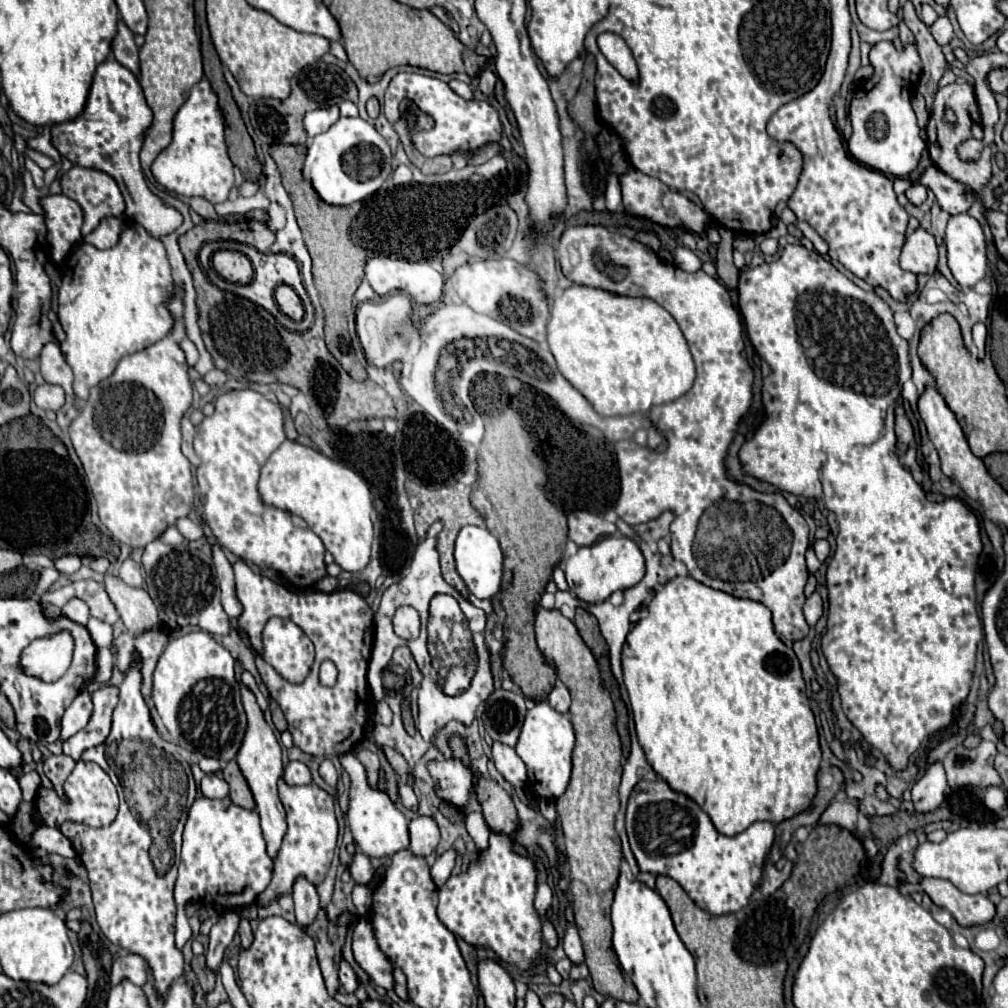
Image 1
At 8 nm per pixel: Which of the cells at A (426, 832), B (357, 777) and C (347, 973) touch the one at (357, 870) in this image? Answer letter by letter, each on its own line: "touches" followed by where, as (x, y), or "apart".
A: apart
B: touches (364, 853)
C: apart

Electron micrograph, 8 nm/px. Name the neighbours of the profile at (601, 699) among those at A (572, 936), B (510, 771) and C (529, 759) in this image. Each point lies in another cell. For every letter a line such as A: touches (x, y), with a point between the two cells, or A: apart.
A: touches (578, 932)
B: apart
C: touches (570, 775)

